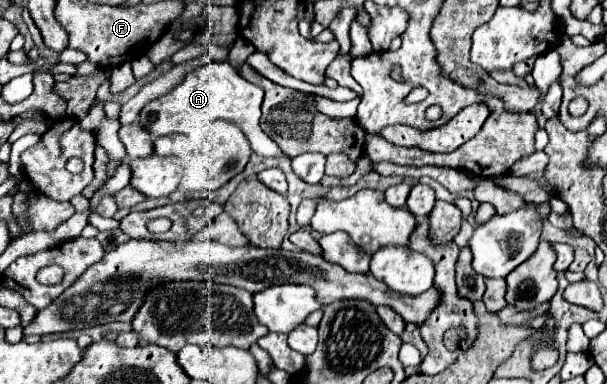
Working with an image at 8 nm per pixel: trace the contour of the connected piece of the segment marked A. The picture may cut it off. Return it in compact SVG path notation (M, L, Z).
M209 62L193 72L189 72L181 84L171 88L167 94L159 96L151 104L145 104L145 108L139 112L137 122L151 134L151 138L161 138L167 134L187 132L197 122L211 122L217 118L229 120L241 128L241 132L247 136L251 150L259 156L271 156L281 158L285 156L283 150L277 146L275 140L271 140L261 130L261 104L263 104L263 90L251 82L247 82L229 62Z

